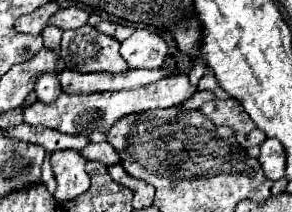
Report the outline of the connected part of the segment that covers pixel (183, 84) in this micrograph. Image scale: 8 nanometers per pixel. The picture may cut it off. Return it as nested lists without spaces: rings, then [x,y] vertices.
[[[173,74],[159,82],[153,82],[149,86],[141,86],[135,90],[121,90],[121,92],[93,92],[93,94],[61,94],[51,106],[43,106],[41,102],[35,102],[33,106],[23,106],[25,110],[25,122],[31,126],[51,128],[59,130],[63,134],[71,136],[87,136],[91,132],[109,132],[111,126],[121,120],[123,116],[141,114],[147,110],[157,108],[171,108],[179,106],[183,100],[187,100],[195,88],[189,84],[189,78],[185,74]]]

